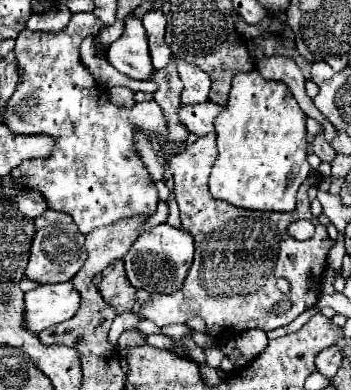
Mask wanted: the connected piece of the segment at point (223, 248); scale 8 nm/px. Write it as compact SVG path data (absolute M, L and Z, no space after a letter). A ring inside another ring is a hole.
M208 134L198 138L192 146L186 146L184 154L178 154L170 160L182 228L194 238L194 262L180 290L170 294L156 294L148 304L142 306L138 314L158 326L188 322L192 316L200 316L208 326L208 334L220 344L248 328L260 328L268 332L280 326L288 326L304 310L312 308L320 296L318 283L322 282L322 272L326 268L326 256L332 242L326 228L310 214L310 200L306 194L310 186L320 182L318 170L312 170L300 186L294 212L256 214L252 210L238 210L236 206L214 200L210 196L208 174L216 154L216 134ZM300 218L310 220L316 226L314 236L306 242L298 242L286 234L286 226ZM278 278L290 280L290 294L282 294L276 288ZM284 300L290 300L292 306L288 312L276 316L272 308Z

